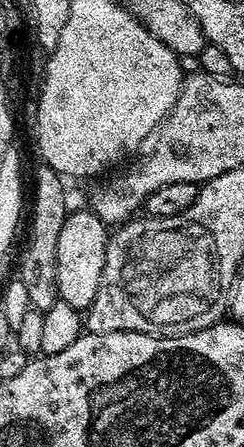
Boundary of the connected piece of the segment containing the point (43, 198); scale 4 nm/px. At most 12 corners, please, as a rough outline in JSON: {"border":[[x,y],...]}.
{"border":[[38,165],[19,278],[30,307],[59,301],[62,175]]}

